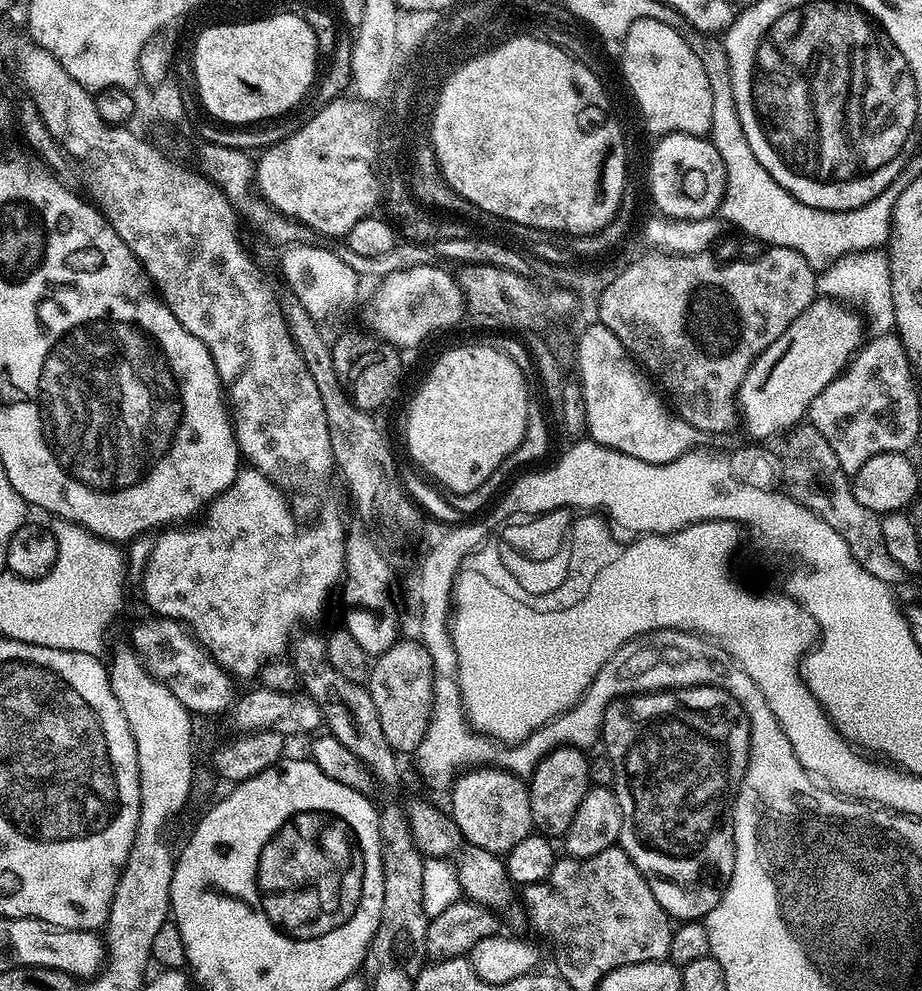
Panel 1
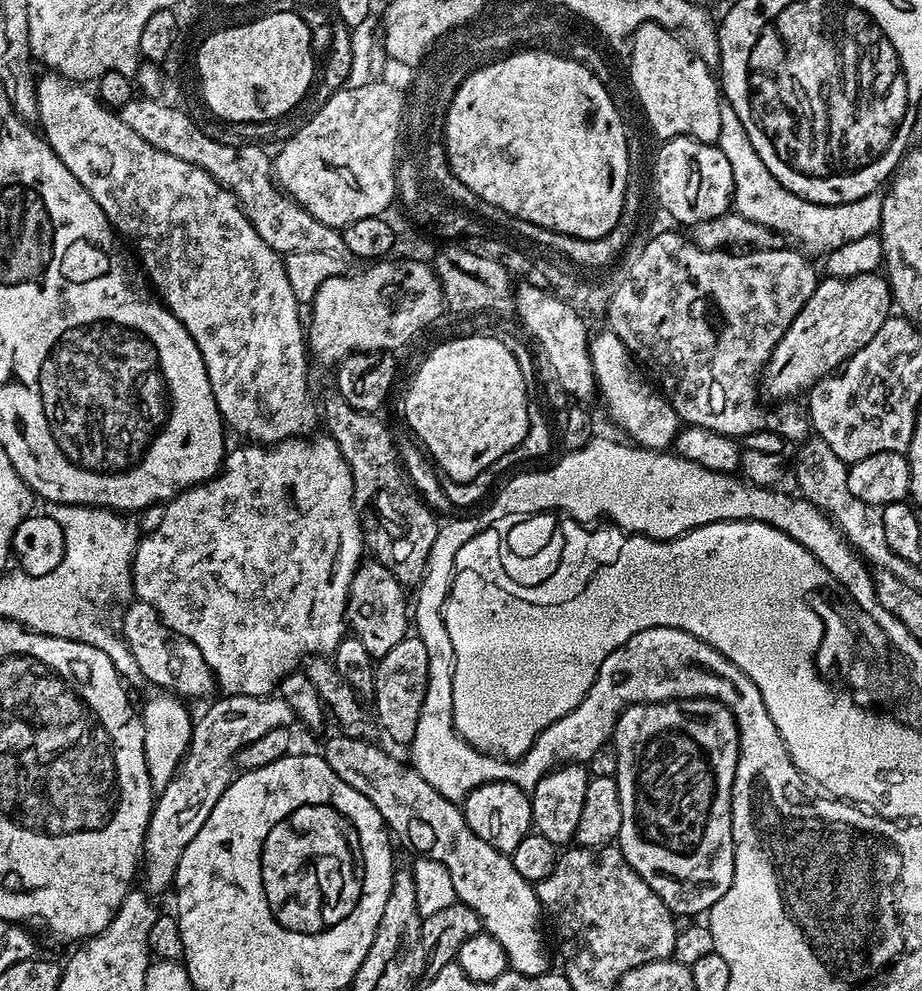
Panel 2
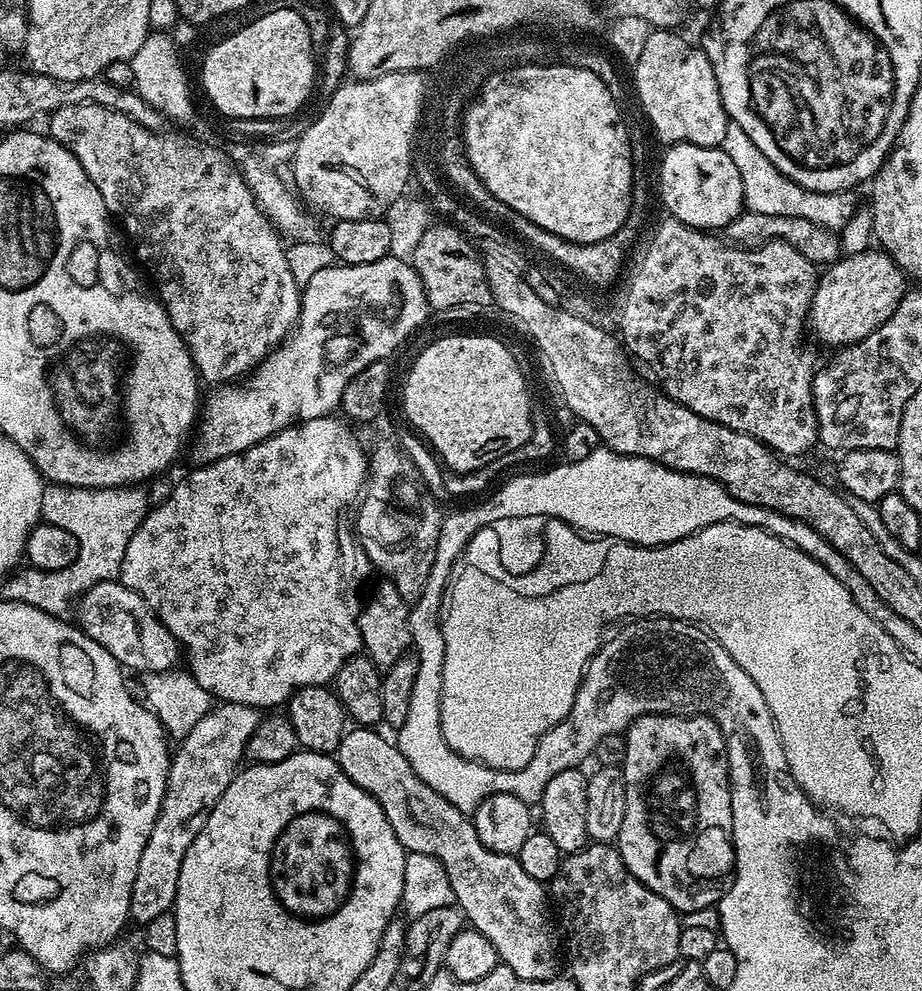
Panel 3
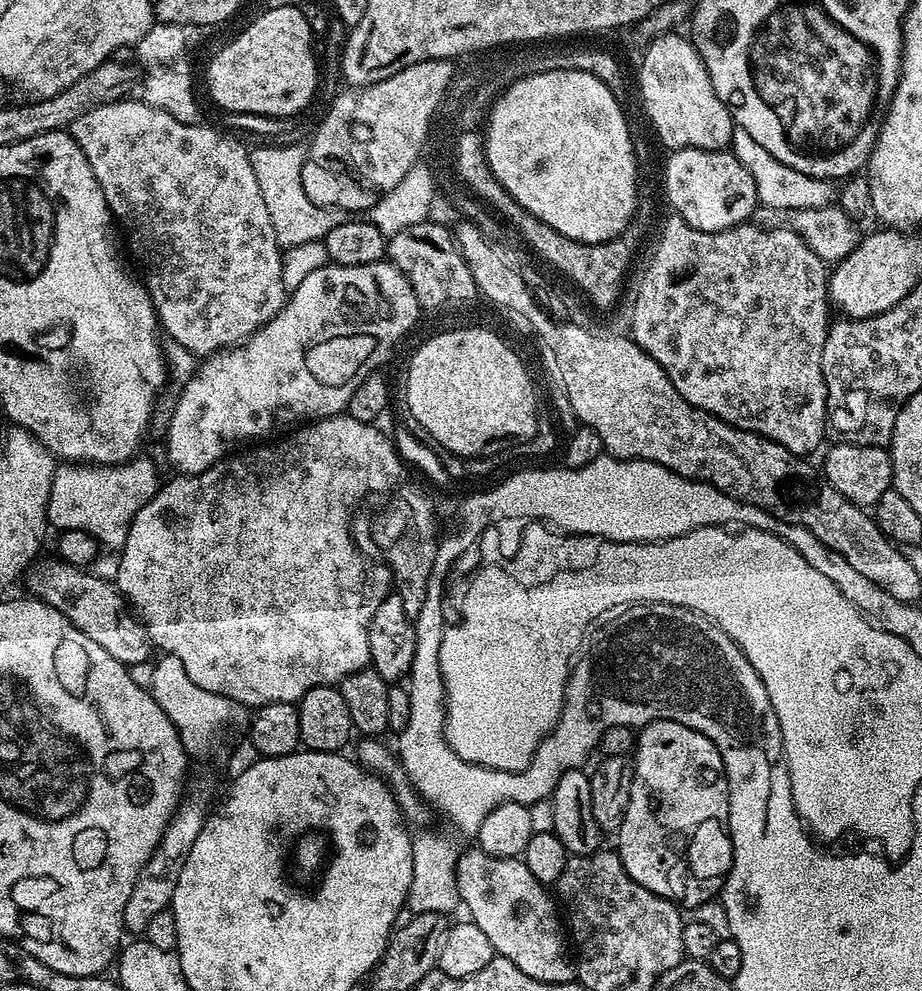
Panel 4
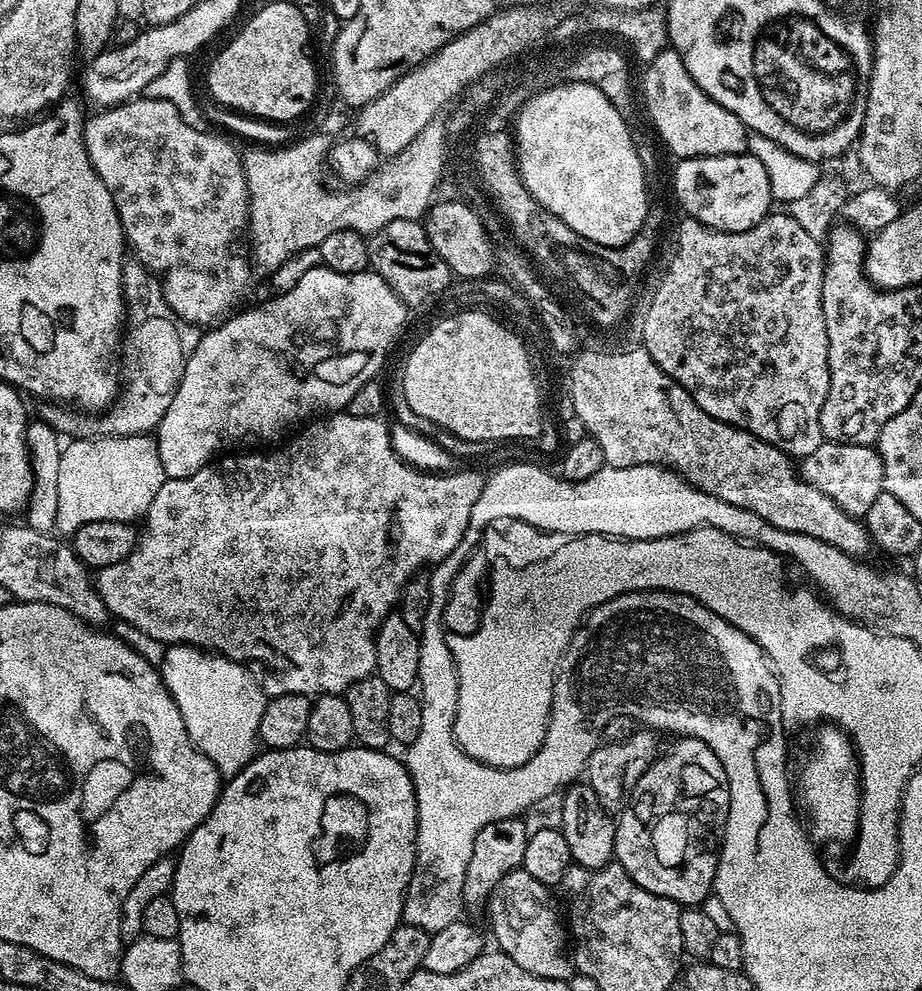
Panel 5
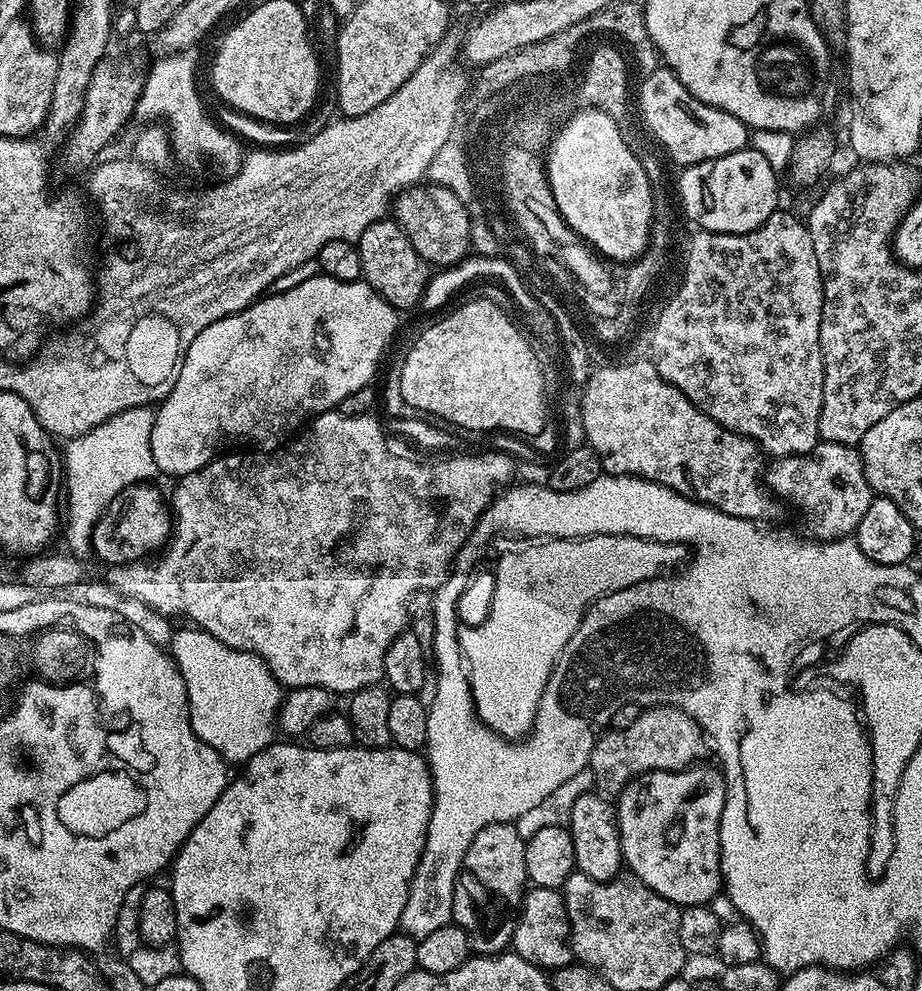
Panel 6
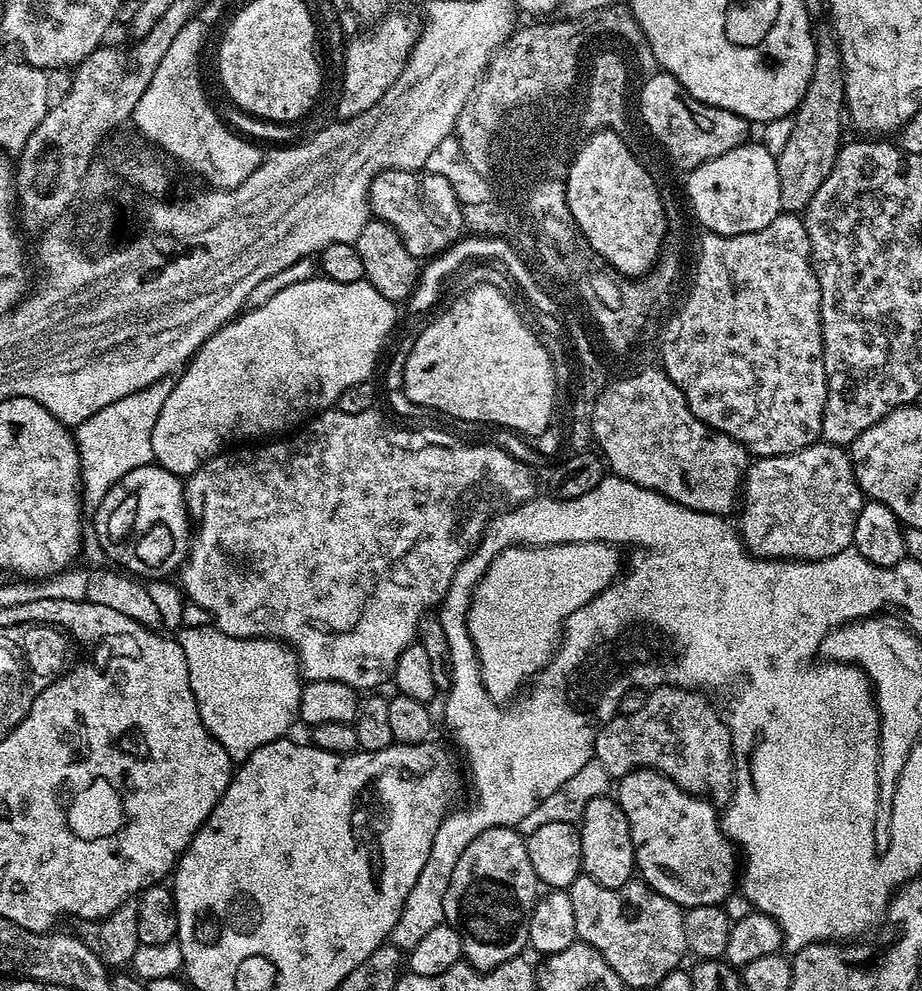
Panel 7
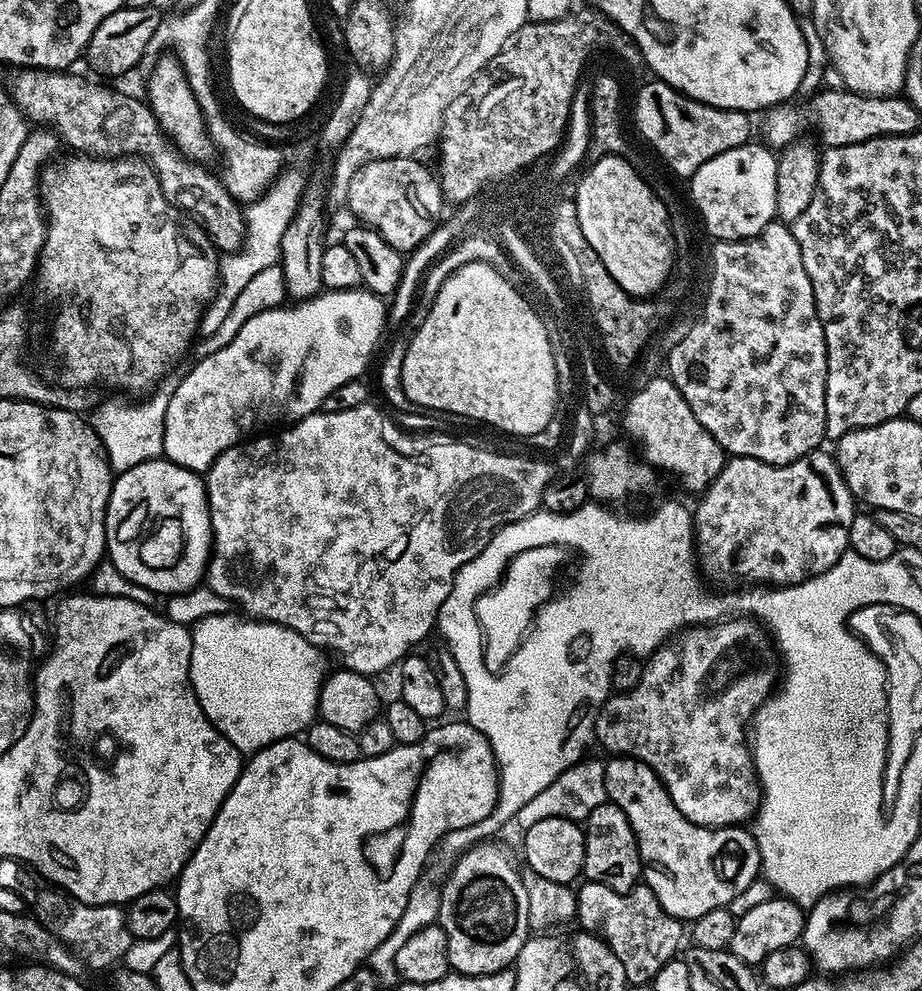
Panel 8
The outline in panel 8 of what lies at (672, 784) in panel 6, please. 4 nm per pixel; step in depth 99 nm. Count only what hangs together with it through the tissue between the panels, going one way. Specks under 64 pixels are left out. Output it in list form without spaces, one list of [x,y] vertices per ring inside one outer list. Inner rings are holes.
[[[613,755],[605,763],[604,769],[609,801],[624,811],[634,830],[634,838],[640,851],[643,883],[656,895],[666,914],[681,922],[702,918],[702,914],[709,910],[728,907],[731,900],[738,898],[738,894],[742,894],[742,890],[746,890],[746,886],[750,886],[750,882],[761,875],[760,851],[756,839],[747,827],[704,828],[701,824],[690,822],[682,814],[682,810],[674,806],[670,794],[656,776],[656,771],[635,756]]]

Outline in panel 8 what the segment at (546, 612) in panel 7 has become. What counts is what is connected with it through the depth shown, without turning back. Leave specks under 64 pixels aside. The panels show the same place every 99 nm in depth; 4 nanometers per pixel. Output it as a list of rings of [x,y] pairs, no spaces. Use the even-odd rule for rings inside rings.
[[[538,546],[515,556],[504,571],[504,577],[495,588],[476,599],[476,617],[482,633],[482,655],[486,666],[492,672],[499,672],[521,651],[524,636],[533,627],[536,611],[554,596],[552,587],[556,584],[556,571],[563,566],[565,549],[554,546]]]

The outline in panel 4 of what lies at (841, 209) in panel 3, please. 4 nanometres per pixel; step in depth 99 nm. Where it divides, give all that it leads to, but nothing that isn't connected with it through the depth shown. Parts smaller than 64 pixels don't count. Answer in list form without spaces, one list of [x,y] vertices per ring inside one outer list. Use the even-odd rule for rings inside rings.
[[[733,127],[730,151],[738,158],[738,162],[742,162],[742,166],[746,166],[746,170],[750,170],[756,187],[756,198],[761,205],[782,207],[785,210],[806,210],[837,203],[838,188],[833,181],[807,176],[778,162],[778,158],[774,158],[774,154],[770,154],[770,150],[762,150],[762,146],[758,146],[754,142],[754,138],[750,138],[750,134],[746,134],[746,130]]]

